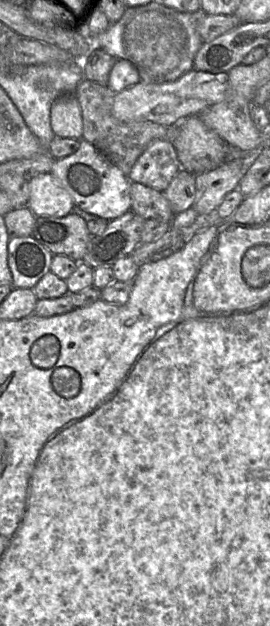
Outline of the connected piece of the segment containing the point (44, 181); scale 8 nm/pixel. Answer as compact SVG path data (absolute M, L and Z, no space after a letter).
M51 173L29 180L28 207L36 217L64 217L74 206L71 195Z

